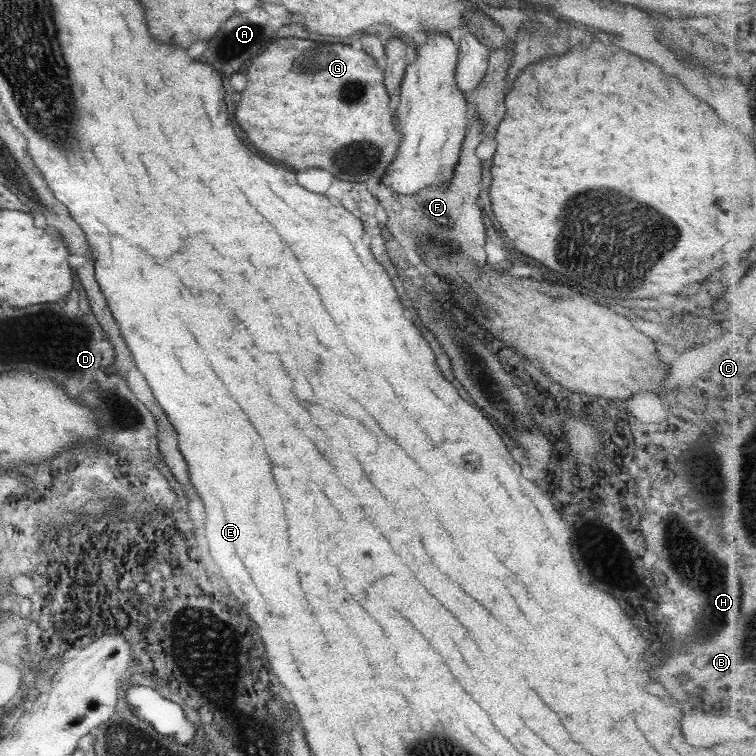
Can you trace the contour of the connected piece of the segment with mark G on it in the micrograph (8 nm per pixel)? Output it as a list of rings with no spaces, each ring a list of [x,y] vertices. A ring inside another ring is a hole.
[[[276,37],[250,62],[251,66],[244,67],[247,86],[237,102],[235,122],[241,130],[245,130],[247,140],[255,148],[261,148],[261,152],[269,158],[291,166],[295,172],[323,168],[335,179],[359,183],[367,182],[371,176],[381,178],[395,158],[400,134],[393,112],[394,103],[383,84],[384,74],[377,67],[375,59],[361,49],[354,50],[350,44],[321,44],[309,39]]]

